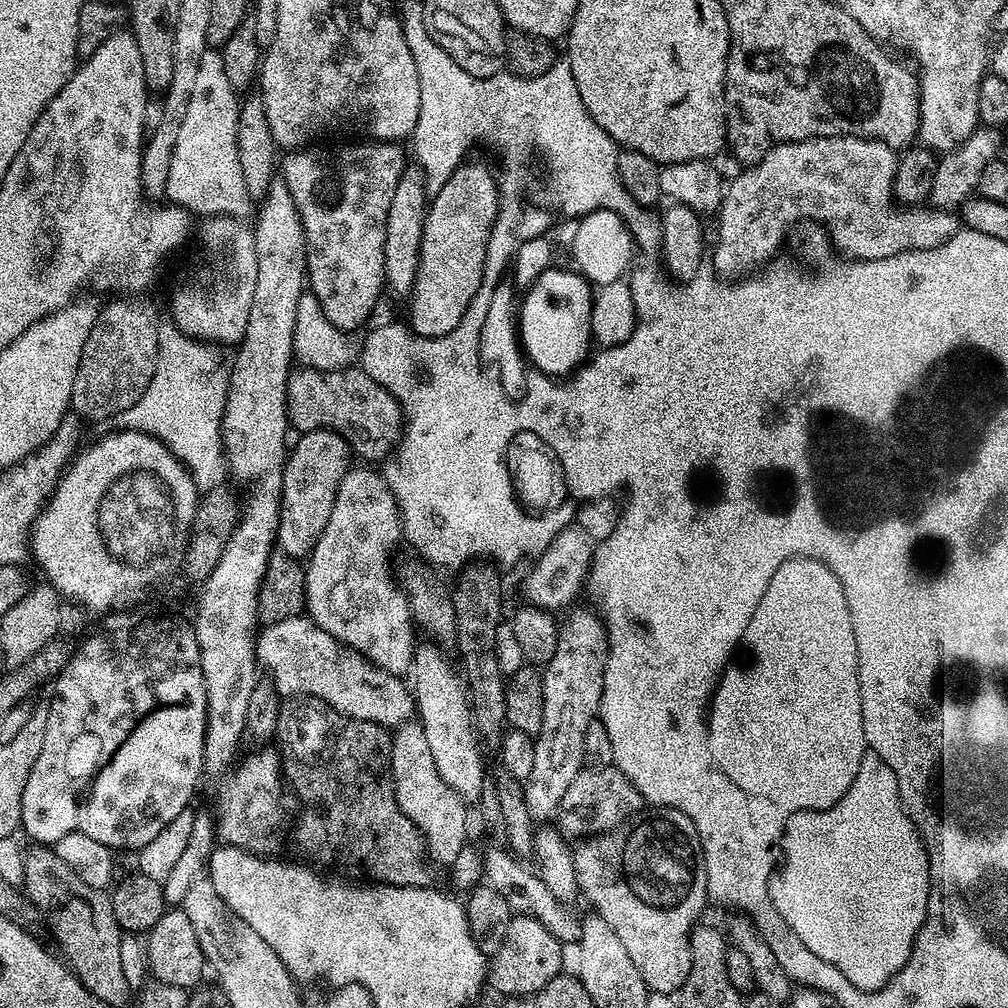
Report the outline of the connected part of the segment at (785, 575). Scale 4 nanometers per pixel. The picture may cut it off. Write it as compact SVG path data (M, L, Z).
M792 562L792 564L784 566L776 574L770 592L766 594L756 618L752 620L752 626L748 632L748 646L750 646L752 654L746 654L742 666L732 670L726 676L722 688L718 692L716 704L714 704L712 750L718 758L718 762L738 782L738 784L734 784L734 788L738 788L740 792L744 792L748 796L770 796L774 800L794 804L794 806L826 806L826 804L834 802L842 794L842 790L848 786L848 782L852 780L852 776L858 768L860 748L862 748L862 730L860 730L860 710L858 710L858 686L854 680L852 630L850 630L842 592L838 588L836 580L830 576L830 572L814 562L804 562L804 564Z

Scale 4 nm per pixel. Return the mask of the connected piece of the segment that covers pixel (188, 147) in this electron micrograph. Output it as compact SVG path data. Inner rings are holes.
M208 50L198 66L194 92L170 160L165 190L173 205L189 208L192 212L237 218L247 217L247 212L253 211L254 200L242 182L242 166L238 166L236 131L241 101L236 100L236 96L237 89L232 87L230 78L226 78L222 54L219 50Z

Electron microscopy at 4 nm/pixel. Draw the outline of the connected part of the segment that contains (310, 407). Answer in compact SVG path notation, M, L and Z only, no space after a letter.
M300 366L288 377L288 423L297 433L316 432L320 428L331 428L342 436L349 449L356 452L364 460L377 460L383 462L396 451L397 445L404 435L405 409L388 391L379 385L374 378L364 373L360 366L349 366L347 368L334 368L325 370L322 368L309 368Z

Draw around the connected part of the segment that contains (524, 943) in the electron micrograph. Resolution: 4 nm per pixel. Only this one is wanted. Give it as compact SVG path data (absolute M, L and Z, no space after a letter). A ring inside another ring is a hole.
M513 915L512 921L510 922L510 926L508 927L508 936L504 939L504 944L500 947L496 955L491 957L490 960L490 984L493 984L494 987L497 988L498 991L501 992L501 997L511 998L514 996L529 996L530 994L534 994L538 990L542 990L542 986L546 986L551 982L553 978L558 975L561 975L562 969L560 968L564 964L564 952L565 949L562 947L561 942L558 938L554 938L554 934L550 934L550 930L546 930L546 926L542 926L542 922L538 922L534 918L530 918L529 916L518 916Z

